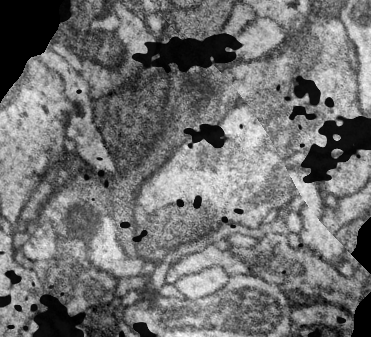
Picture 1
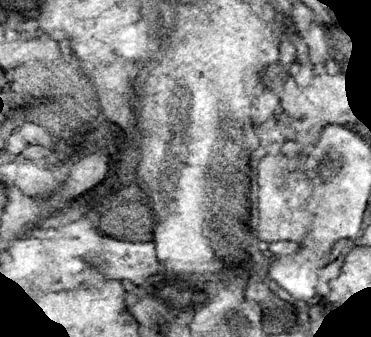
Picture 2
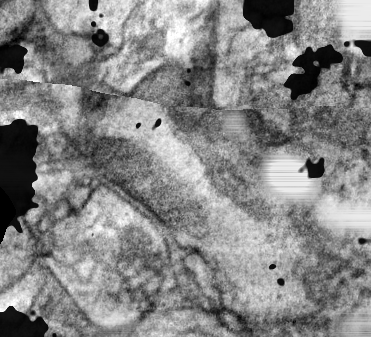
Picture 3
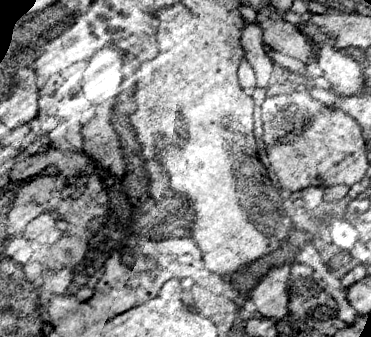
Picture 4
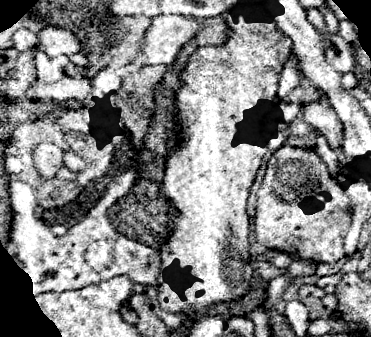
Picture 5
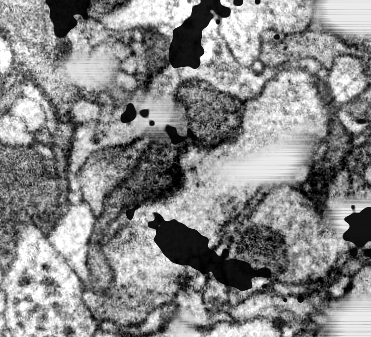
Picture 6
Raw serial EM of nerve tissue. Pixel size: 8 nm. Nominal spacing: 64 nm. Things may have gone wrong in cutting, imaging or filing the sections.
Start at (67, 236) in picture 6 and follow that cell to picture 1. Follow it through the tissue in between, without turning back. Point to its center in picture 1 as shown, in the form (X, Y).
(260, 39)

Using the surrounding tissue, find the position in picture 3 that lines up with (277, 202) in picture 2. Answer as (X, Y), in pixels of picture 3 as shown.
(120, 220)

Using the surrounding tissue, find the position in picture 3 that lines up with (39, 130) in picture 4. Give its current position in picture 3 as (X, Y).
(354, 142)

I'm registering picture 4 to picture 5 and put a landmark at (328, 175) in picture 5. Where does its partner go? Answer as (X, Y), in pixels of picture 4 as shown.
(324, 102)

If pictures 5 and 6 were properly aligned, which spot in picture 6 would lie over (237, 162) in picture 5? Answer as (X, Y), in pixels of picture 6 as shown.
(209, 214)

